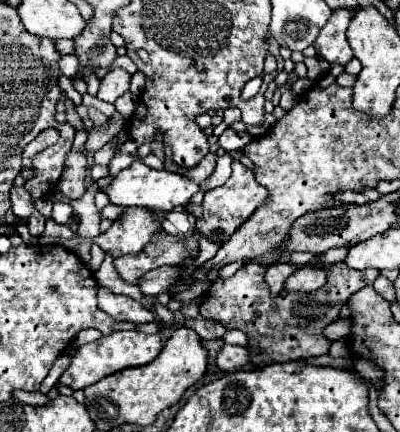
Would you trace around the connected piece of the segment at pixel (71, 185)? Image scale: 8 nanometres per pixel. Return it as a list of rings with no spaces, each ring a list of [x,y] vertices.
[[[68,152],[66,156],[66,168],[60,176],[58,182],[58,190],[68,198],[68,200],[78,200],[84,196],[84,188],[86,188],[86,166],[88,160],[84,154],[78,152]]]

